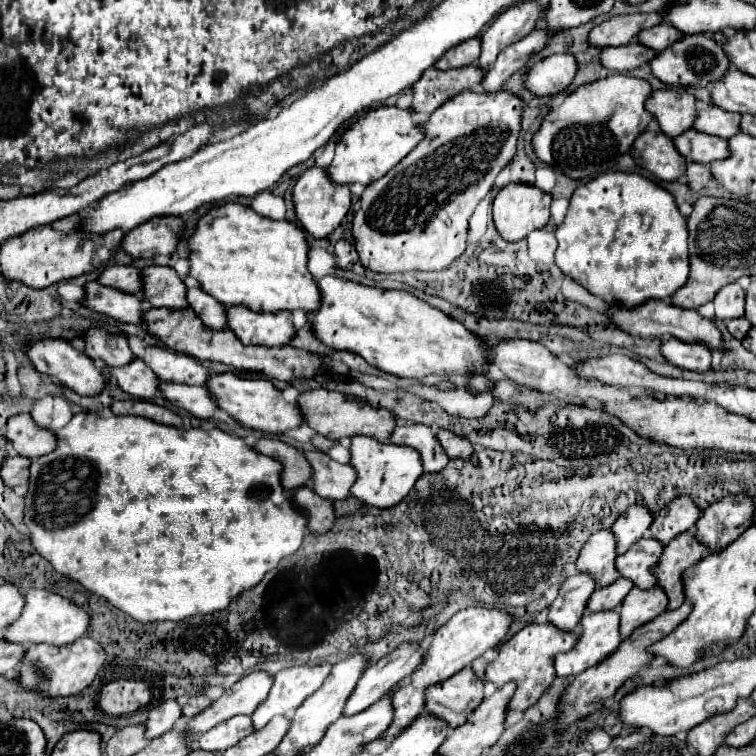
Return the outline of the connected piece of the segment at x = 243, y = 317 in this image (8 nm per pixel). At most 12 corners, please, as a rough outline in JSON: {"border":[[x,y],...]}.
{"border":[[226,310],[228,328],[256,346],[286,346],[290,312]]}

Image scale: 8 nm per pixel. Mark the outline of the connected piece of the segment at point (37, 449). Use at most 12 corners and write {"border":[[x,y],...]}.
{"border":[[30,414],[8,418],[4,438],[20,456],[56,448],[56,436]]}

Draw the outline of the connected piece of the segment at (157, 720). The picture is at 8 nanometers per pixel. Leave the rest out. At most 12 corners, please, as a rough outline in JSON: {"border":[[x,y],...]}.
{"border":[[176,700],[152,708],[146,720],[146,738],[172,730],[182,710]]}

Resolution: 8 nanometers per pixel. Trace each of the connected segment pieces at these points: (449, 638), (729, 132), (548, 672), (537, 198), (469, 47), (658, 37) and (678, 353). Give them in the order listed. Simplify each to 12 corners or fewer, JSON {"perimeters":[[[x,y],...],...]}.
{"perimeters":[[[460,610],[434,634],[422,664],[392,690],[394,722],[420,714],[428,686],[502,642],[512,618]],[[710,106],[698,112],[698,132],[732,138],[740,114]],[[528,624],[484,668],[516,682],[508,710],[526,710],[556,678],[552,656],[576,634]],[[508,184],[494,200],[494,224],[508,242],[550,220],[552,196]],[[470,38],[446,52],[438,70],[452,70],[478,62],[480,38]],[[670,24],[638,34],[638,42],[656,52],[684,34]],[[664,340],[662,356],[674,366],[706,372],[712,350],[702,342]]]}

